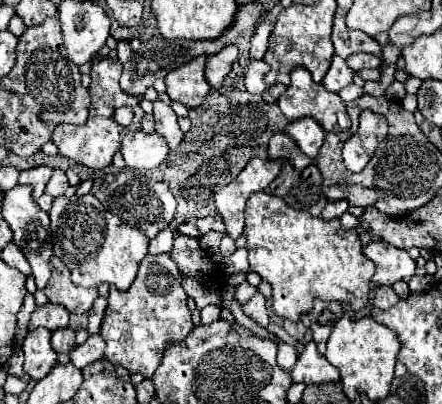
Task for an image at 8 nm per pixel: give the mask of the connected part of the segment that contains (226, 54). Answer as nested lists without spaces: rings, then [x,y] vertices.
[[[234,44],[222,48],[216,54],[206,56],[206,70],[204,72],[206,72],[206,80],[208,80],[208,84],[212,88],[220,88],[222,86],[222,80],[230,72],[232,62],[236,60],[236,56],[238,56],[238,48]]]

